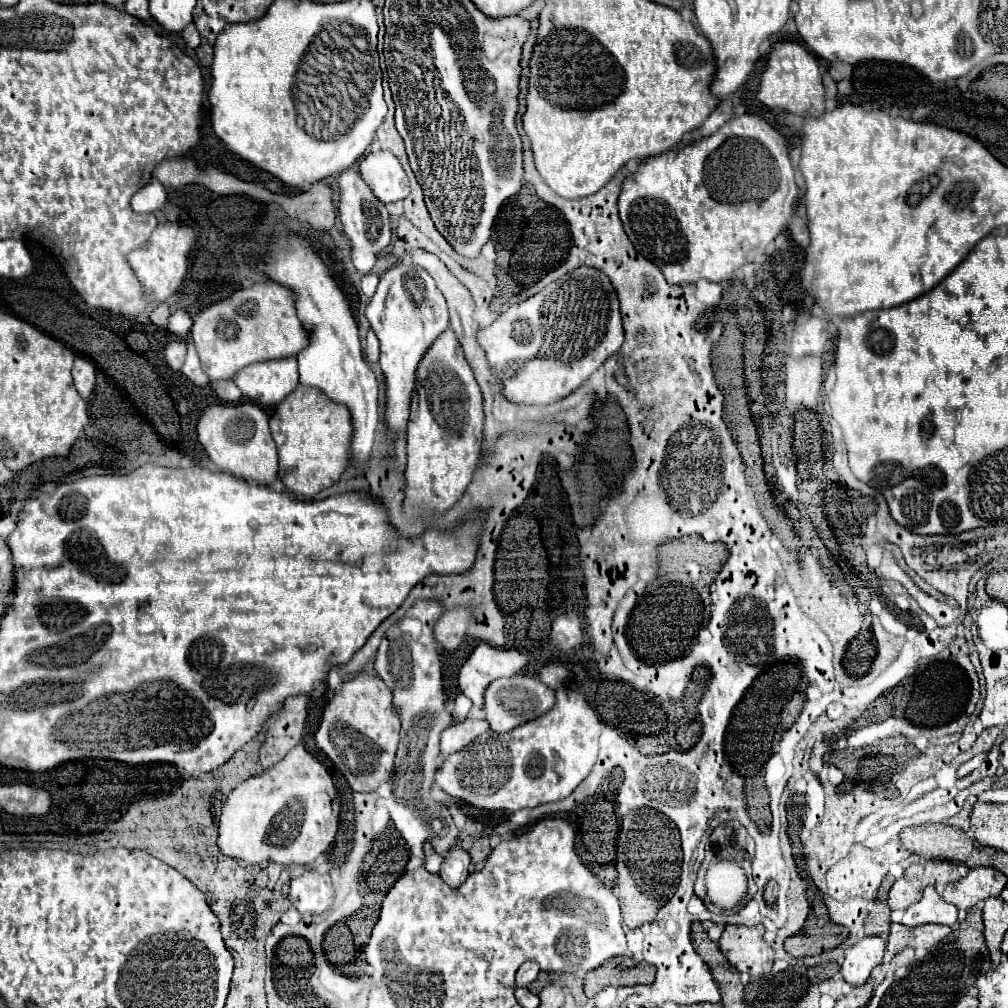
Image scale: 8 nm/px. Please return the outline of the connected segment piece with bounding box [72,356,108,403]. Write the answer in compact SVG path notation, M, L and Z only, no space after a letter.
M76 356L72 368L72 377L74 386L78 390L78 394L84 398L87 403L92 401L92 392L94 392L94 384L98 382L98 376L108 376L104 372L96 373L96 366L86 360L86 357Z

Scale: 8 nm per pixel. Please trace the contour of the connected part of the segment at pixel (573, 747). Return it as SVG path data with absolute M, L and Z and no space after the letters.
M566 688L556 690L556 694L558 698L554 710L550 710L542 718L516 726L514 730L498 738L498 742L506 742L506 754L510 754L510 778L506 778L506 782L502 782L498 790L474 790L474 786L462 786L458 770L448 764L442 764L442 768L438 770L436 786L474 808L506 812L536 808L540 804L568 798L576 790L576 786L590 774L596 762L602 722L582 694Z

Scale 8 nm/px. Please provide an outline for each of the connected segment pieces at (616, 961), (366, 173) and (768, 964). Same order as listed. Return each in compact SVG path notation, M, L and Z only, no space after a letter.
M630 956L612 958L606 966L600 966L594 972L588 972L584 978L584 992L588 998L596 996L606 986L636 986L652 984L656 976L654 966L640 962L636 964Z
M386 150L366 154L360 160L360 176L384 204L404 200L410 194L408 176L402 170L402 164Z
M726 926L718 946L738 972L766 976L774 964L774 950L762 936L764 926Z

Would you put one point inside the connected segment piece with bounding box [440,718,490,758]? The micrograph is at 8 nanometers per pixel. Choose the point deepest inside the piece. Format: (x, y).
(455, 738)

